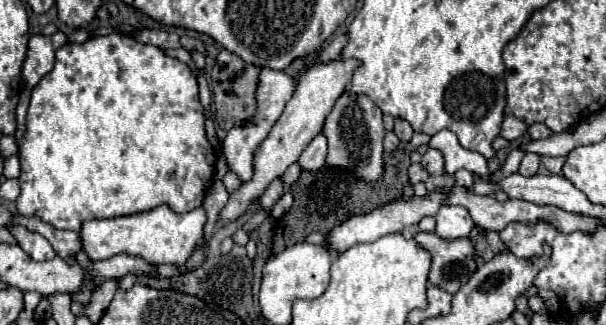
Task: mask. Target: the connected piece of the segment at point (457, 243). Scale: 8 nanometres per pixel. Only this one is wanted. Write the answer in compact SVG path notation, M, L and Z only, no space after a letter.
M415 233L415 241L419 245L423 245L431 255L433 255L433 263L431 263L431 271L429 271L429 281L433 285L437 285L439 289L445 289L449 293L457 293L457 289L469 281L469 255L471 255L471 275L477 269L475 263L475 243L469 237L461 237L461 239L453 239L453 241L445 241L441 237L437 237L437 233Z

